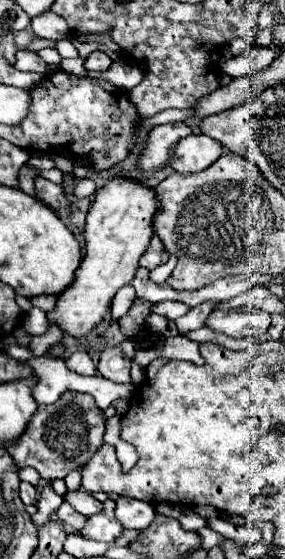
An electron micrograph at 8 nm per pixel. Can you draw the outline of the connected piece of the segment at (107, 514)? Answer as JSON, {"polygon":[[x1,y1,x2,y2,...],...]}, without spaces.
{"polygon":[[105,501,103,509,91,517,87,517,87,523,81,531,81,535,85,539,97,539,97,541,105,541,105,543,113,543,115,537,121,535,123,527,119,527,119,523,115,523,115,501]]}

